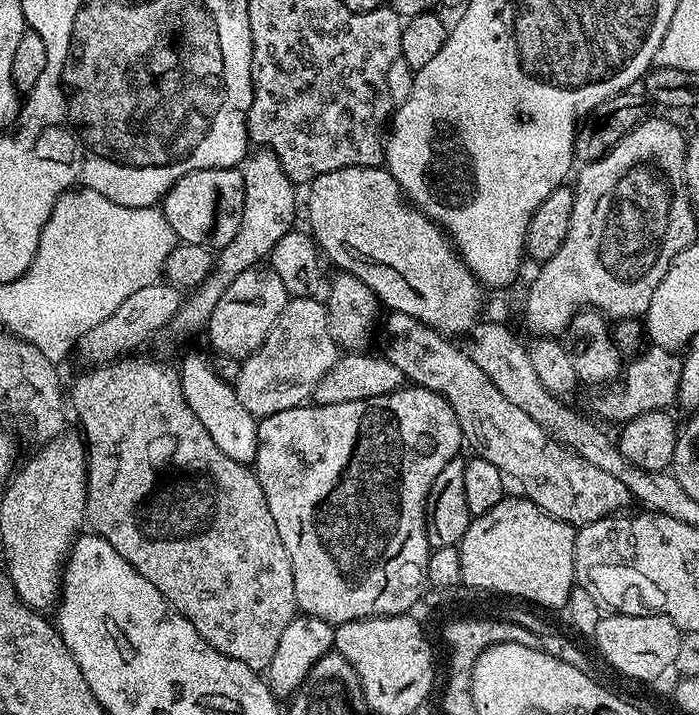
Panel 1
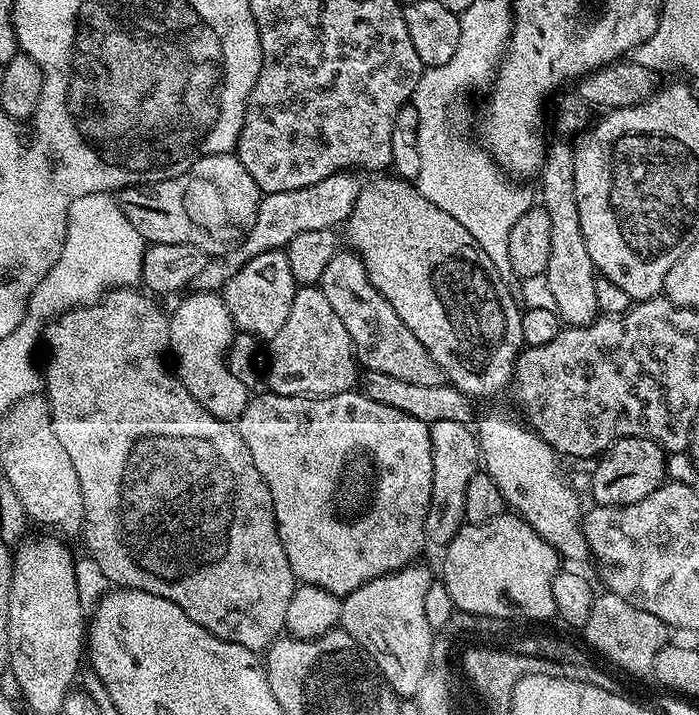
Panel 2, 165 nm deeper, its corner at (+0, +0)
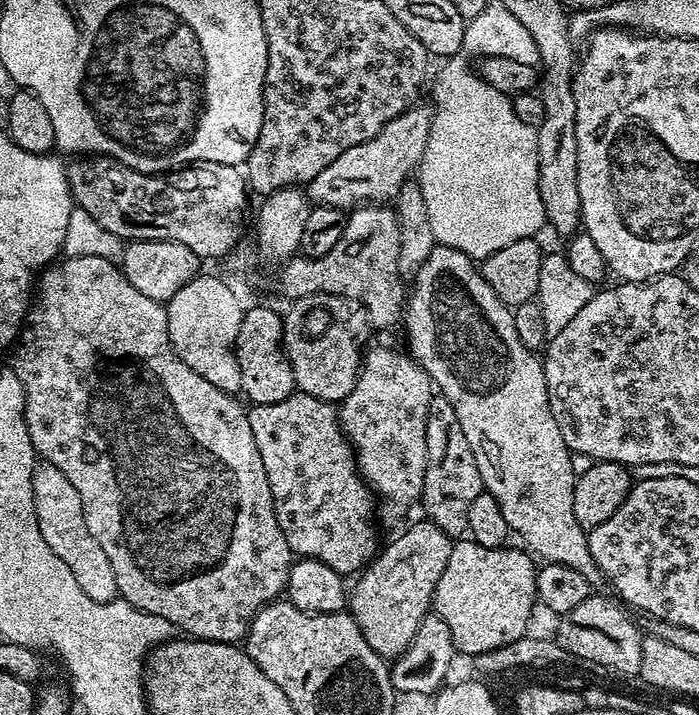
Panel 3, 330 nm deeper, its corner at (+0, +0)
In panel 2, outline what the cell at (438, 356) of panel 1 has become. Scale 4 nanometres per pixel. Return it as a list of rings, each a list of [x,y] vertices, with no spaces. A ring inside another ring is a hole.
[[[351,250],[337,251],[334,258],[330,258],[330,266],[322,274],[318,285],[320,292],[326,294],[326,302],[334,309],[334,314],[342,318],[342,326],[352,339],[356,348],[356,359],[361,369],[390,374],[393,378],[402,378],[406,382],[414,382],[418,386],[434,386],[441,383],[440,367],[430,358],[426,346],[410,334],[406,322],[394,314],[394,306],[382,298],[382,294],[370,282],[366,274],[366,266],[360,257]]]

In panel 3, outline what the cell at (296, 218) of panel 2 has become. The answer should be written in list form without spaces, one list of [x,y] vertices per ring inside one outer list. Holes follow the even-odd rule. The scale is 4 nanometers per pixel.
[[[431,107],[407,108],[398,118],[386,122],[386,126],[374,138],[350,150],[338,154],[322,174],[306,185],[306,195],[313,205],[322,208],[352,210],[373,202],[388,202],[396,197],[401,185],[419,169],[420,159],[426,150],[432,121]]]

